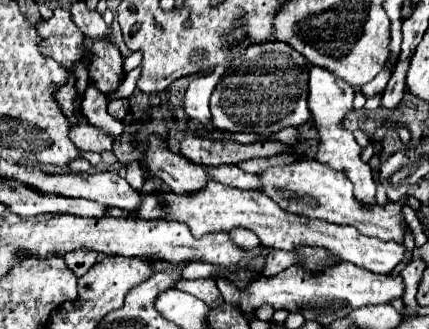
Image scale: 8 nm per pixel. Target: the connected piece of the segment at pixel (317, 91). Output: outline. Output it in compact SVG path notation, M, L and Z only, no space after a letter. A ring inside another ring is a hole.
M316 66L310 68L310 94L308 94L308 106L312 110L312 122L320 132L320 146L318 152L314 154L316 162L324 162L326 166L340 170L346 174L346 178L354 184L356 190L356 198L360 198L364 204L372 204L374 202L374 192L376 192L376 184L372 180L372 172L370 166L366 162L360 160L360 152L362 148L356 144L352 132L348 132L342 126L342 120L346 118L346 114L352 110L352 100L354 100L354 88L348 86L346 82L340 82L338 78L332 78L332 74L328 74L328 70L320 70Z

